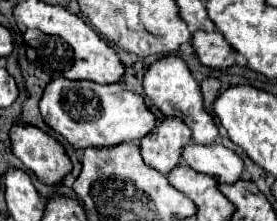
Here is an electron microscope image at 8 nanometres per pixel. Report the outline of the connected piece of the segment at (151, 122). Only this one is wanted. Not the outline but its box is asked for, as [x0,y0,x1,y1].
[39,78,157,148]

